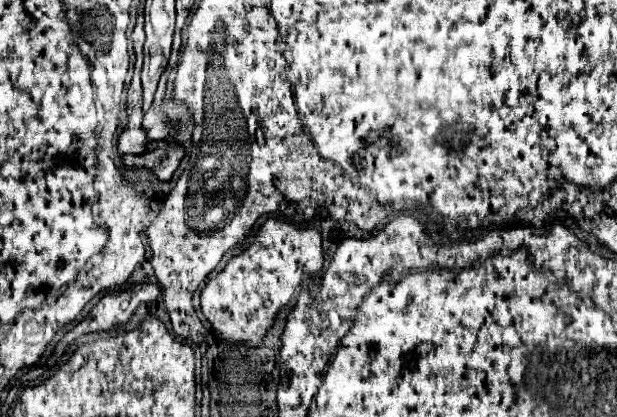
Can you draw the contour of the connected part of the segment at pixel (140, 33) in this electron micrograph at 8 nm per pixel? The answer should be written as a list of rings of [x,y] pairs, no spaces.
[[[138,16],[138,22],[136,22],[134,32],[132,32],[132,40],[134,40],[136,56],[142,56],[142,40],[144,40],[144,18],[142,16]]]

